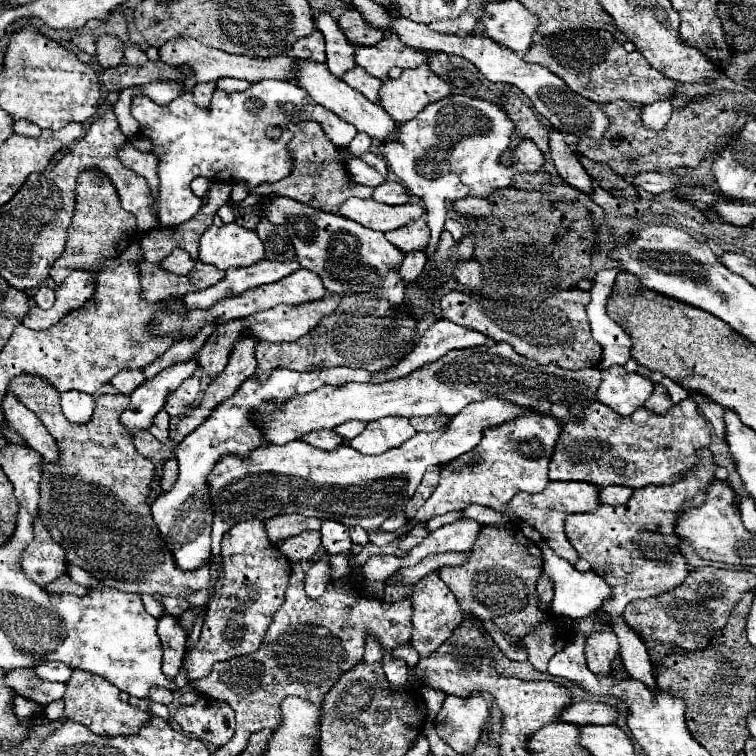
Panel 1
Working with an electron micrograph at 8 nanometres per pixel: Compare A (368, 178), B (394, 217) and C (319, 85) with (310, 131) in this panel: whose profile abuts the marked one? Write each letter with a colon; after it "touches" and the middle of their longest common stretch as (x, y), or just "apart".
A: touches (351, 183)
B: touches (351, 197)
C: apart

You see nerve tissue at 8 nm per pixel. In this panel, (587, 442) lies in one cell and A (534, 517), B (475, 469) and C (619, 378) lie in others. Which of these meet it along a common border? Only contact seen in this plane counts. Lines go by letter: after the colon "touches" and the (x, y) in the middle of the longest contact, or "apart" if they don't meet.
A: touches (575, 481)
B: touches (553, 452)
C: touches (615, 411)

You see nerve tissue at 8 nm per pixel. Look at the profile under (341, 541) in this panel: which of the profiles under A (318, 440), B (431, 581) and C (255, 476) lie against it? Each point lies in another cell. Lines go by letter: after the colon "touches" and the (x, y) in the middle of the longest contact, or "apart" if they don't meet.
A: apart
B: apart
C: touches (337, 521)

